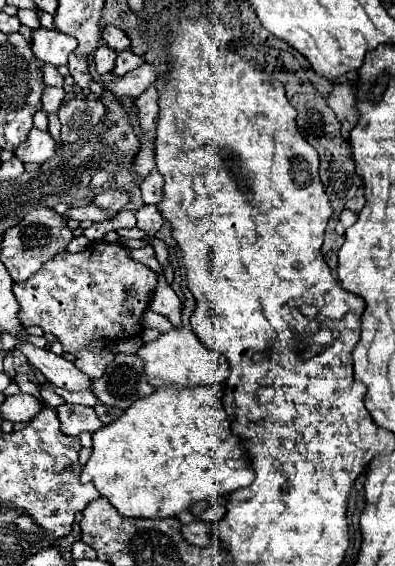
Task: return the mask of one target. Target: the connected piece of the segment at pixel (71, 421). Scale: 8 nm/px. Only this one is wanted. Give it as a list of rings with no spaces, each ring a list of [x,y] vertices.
[[[61,404],[57,408],[57,416],[61,420],[61,432],[69,436],[79,436],[81,432],[97,432],[103,428],[103,422],[95,414],[93,408],[87,406],[73,406],[73,404]]]

